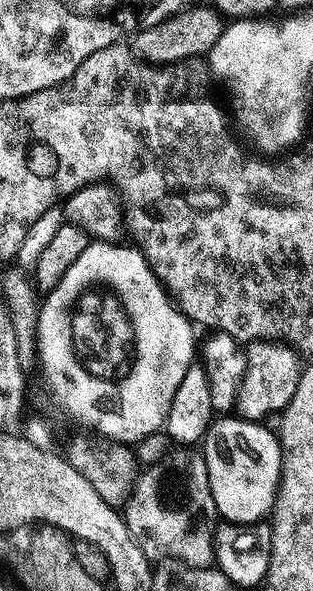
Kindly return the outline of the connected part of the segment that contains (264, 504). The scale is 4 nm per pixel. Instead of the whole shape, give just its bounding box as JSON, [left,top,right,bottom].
[203,415,281,524]

